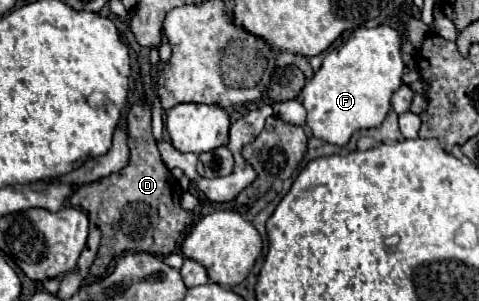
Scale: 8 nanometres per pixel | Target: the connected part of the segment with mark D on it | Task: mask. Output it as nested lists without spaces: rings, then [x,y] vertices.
[[[138,100],[126,116],[130,148],[128,164],[116,174],[110,174],[92,184],[78,186],[70,196],[70,204],[74,208],[86,210],[90,222],[102,232],[98,256],[90,266],[90,272],[94,276],[104,276],[112,260],[126,250],[168,256],[176,248],[184,232],[192,226],[194,214],[190,210],[182,210],[180,206],[182,188],[178,186],[178,180],[170,174],[166,164],[160,160],[160,152],[152,136],[150,116],[152,114],[146,100]]]

